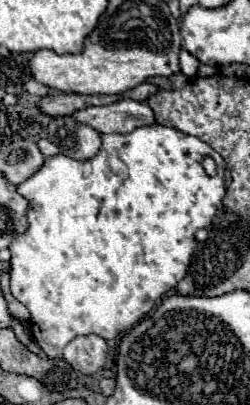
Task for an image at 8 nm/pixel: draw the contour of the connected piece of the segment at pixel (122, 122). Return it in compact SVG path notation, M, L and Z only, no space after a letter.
M120 100L110 106L88 106L84 110L76 110L70 118L78 120L80 124L92 126L100 134L110 132L132 132L138 126L152 124L154 114L144 102L136 100Z

